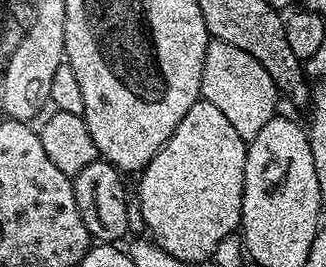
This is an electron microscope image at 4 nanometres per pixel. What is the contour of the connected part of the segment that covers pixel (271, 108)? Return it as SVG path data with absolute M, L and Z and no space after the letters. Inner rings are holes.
M214 39L210 40L205 52L201 96L230 121L231 127L235 127L237 134L247 143L253 141L278 112L279 92L262 63L247 51Z

